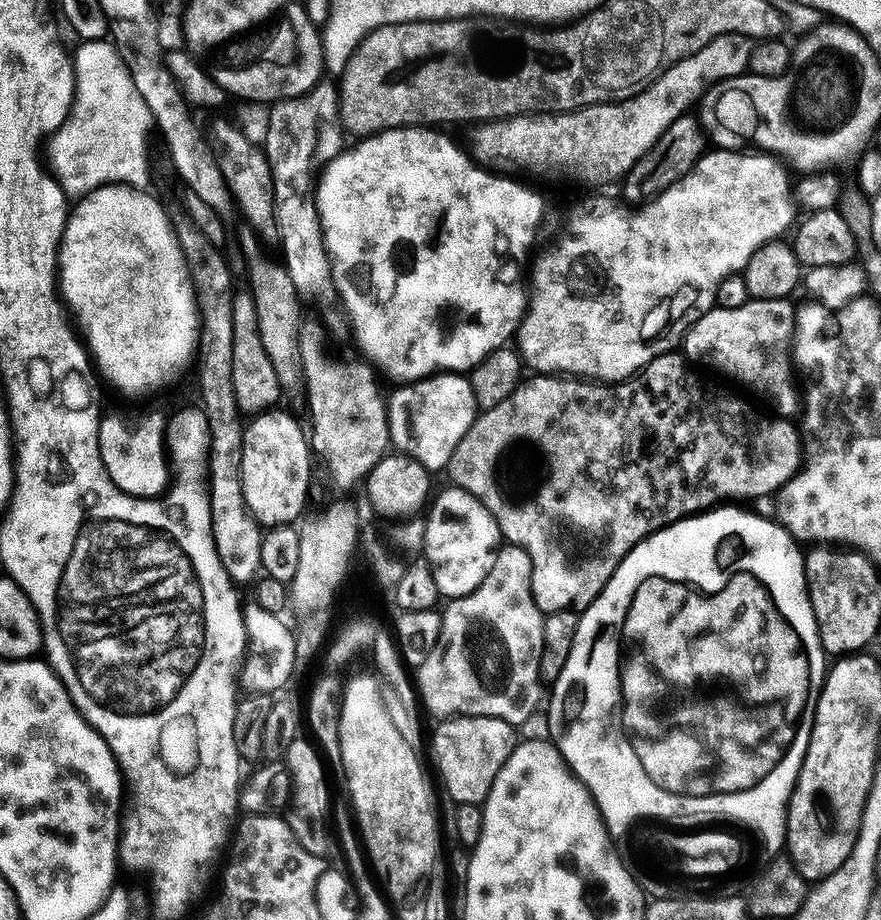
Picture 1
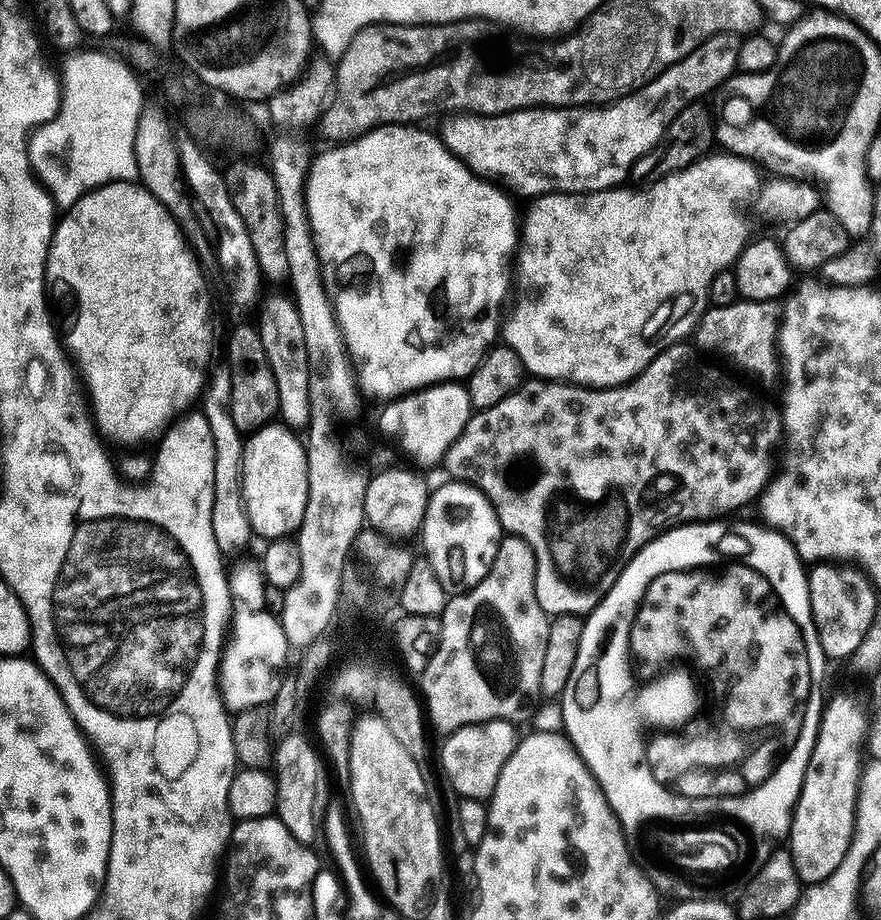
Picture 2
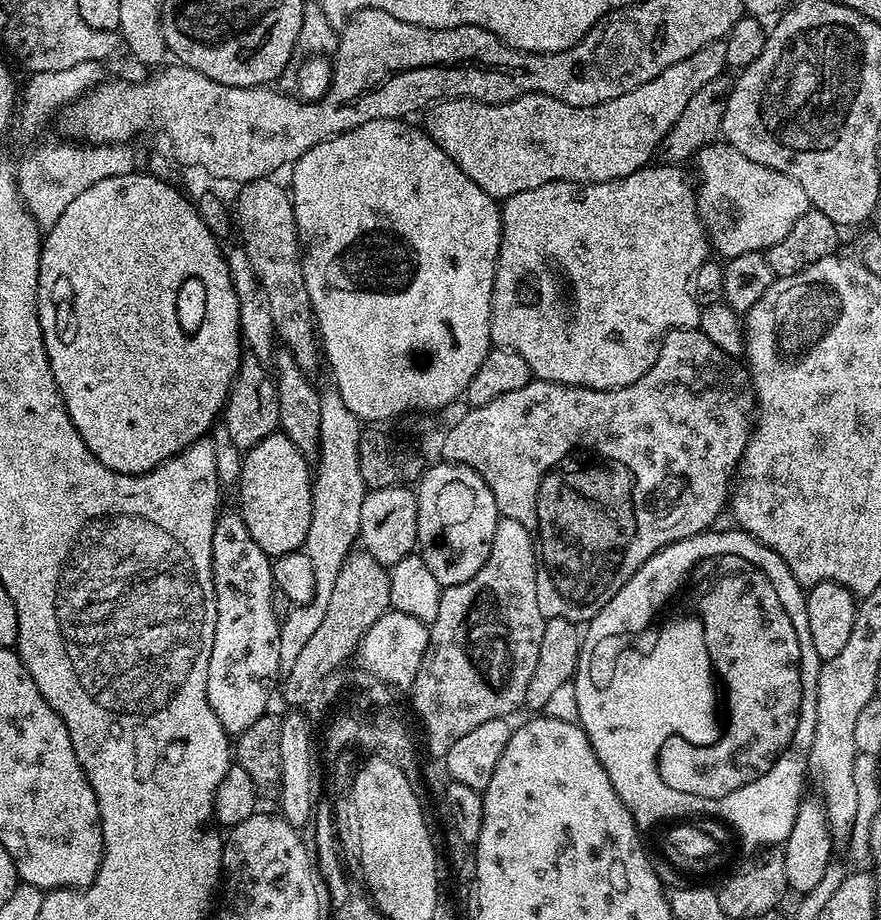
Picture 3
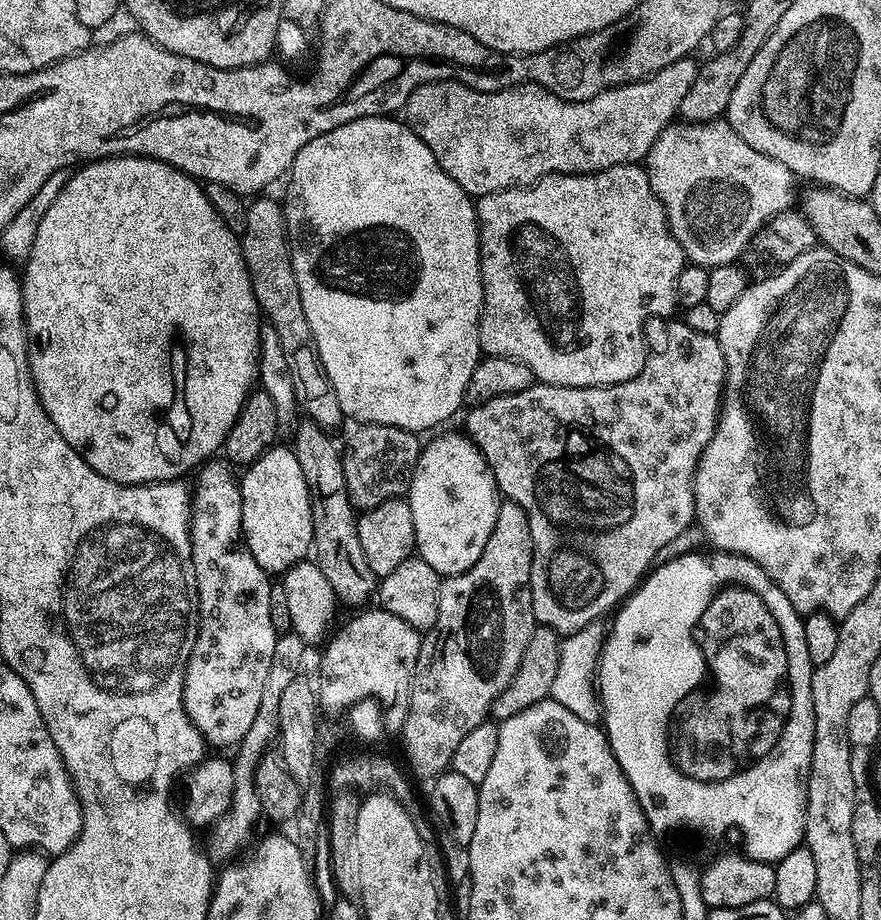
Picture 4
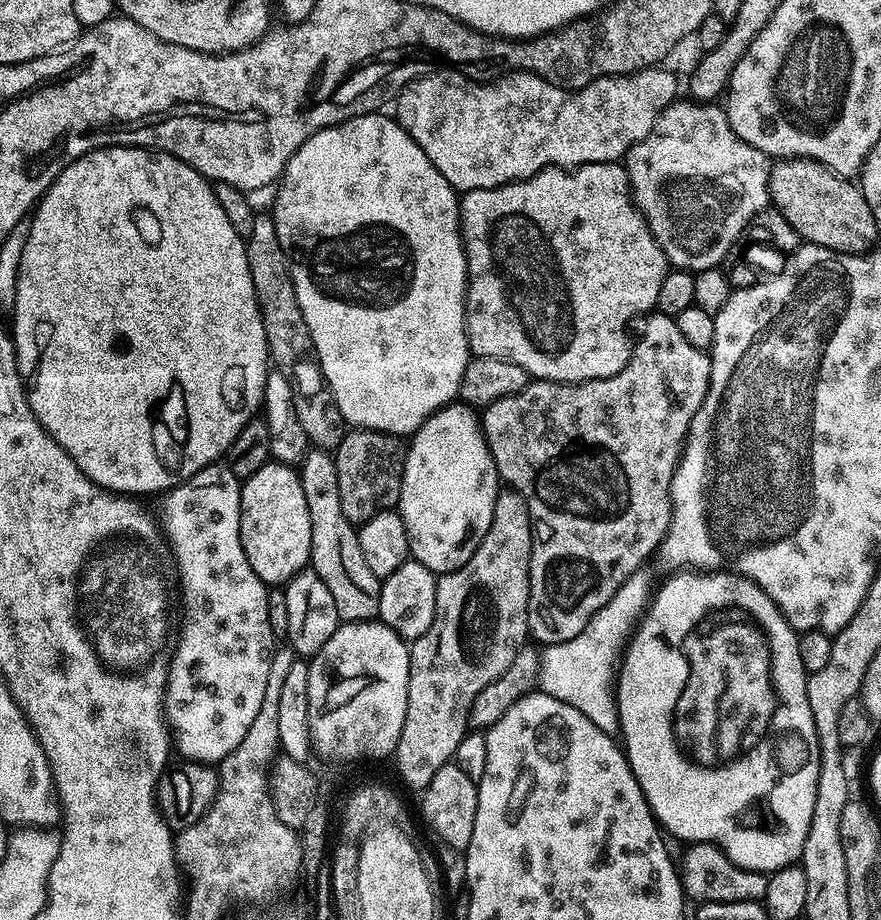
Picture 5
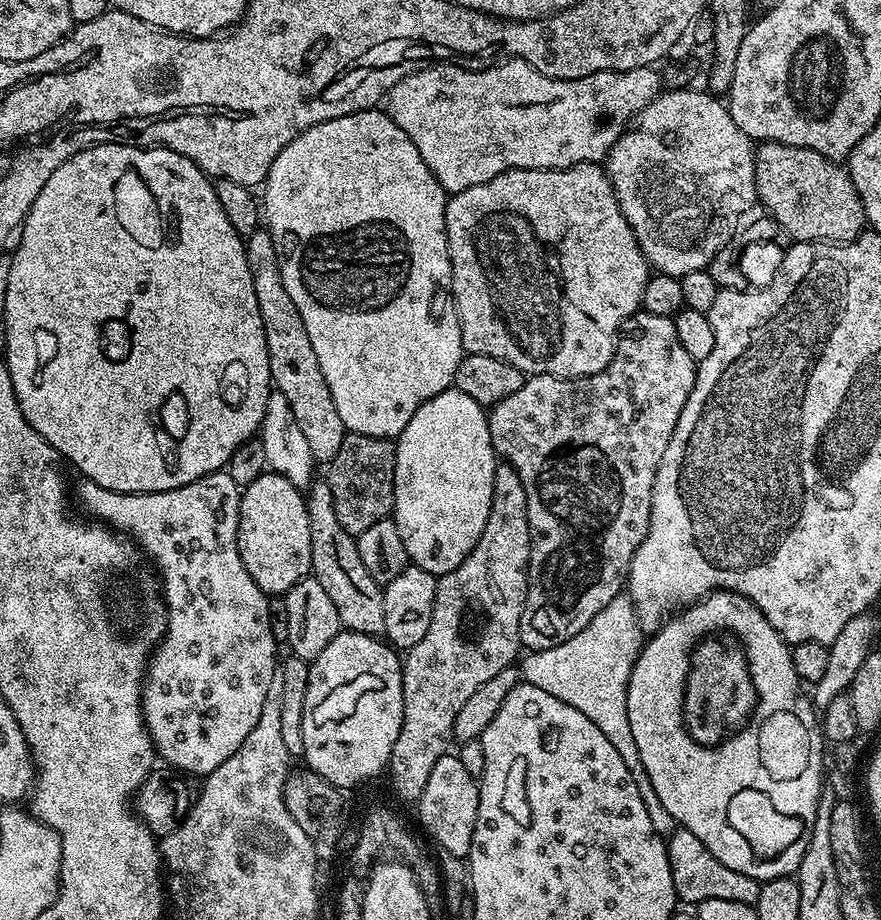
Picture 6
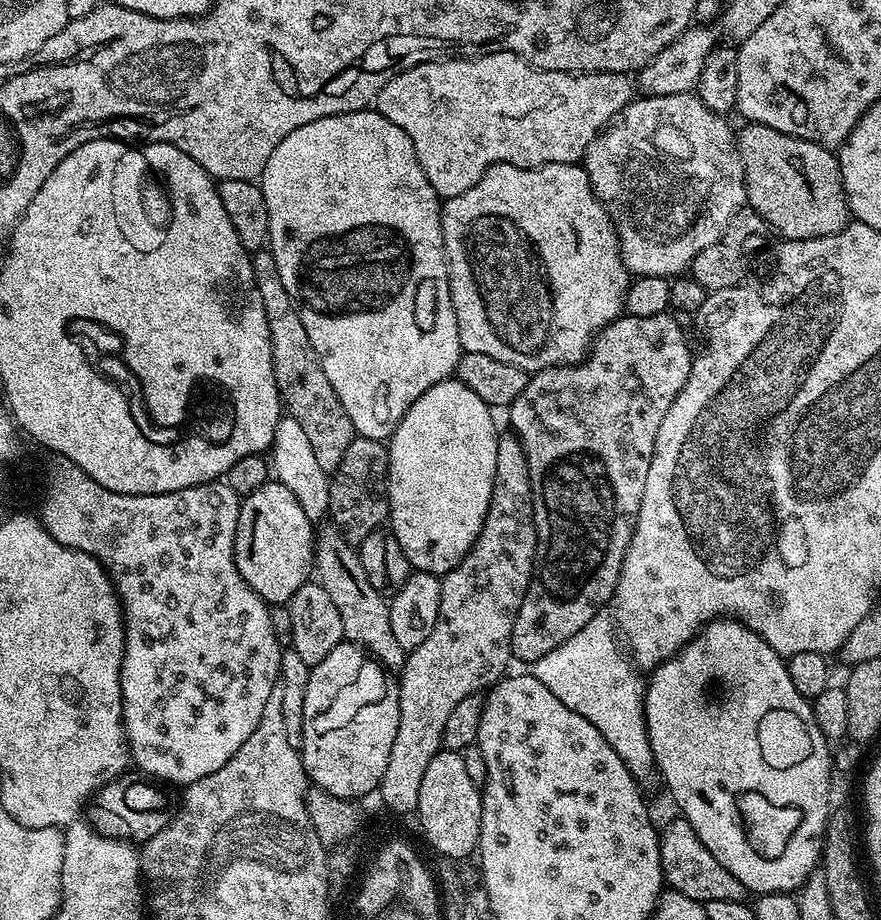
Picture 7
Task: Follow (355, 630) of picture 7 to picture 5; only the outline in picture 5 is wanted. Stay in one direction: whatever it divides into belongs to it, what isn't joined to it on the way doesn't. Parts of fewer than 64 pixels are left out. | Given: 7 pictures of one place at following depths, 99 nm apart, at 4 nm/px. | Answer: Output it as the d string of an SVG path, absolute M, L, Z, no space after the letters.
M309 447L298 464L302 494L306 494L306 510L310 510L310 546L312 547L311 571L326 582L338 606L341 621L375 620L380 615L381 577L366 566L362 554L357 525L342 514L342 494L338 494L338 470L336 458L331 451Z

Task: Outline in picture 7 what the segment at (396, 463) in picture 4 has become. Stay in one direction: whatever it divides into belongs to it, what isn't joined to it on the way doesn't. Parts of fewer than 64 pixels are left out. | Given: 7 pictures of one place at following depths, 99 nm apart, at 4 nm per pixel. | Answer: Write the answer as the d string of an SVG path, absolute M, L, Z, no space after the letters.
M355 436L350 446L346 446L342 462L338 462L335 472L330 476L327 519L331 527L336 528L342 538L346 538L346 542L353 546L358 546L363 540L370 538L374 530L385 527L388 519L388 445L385 441Z

